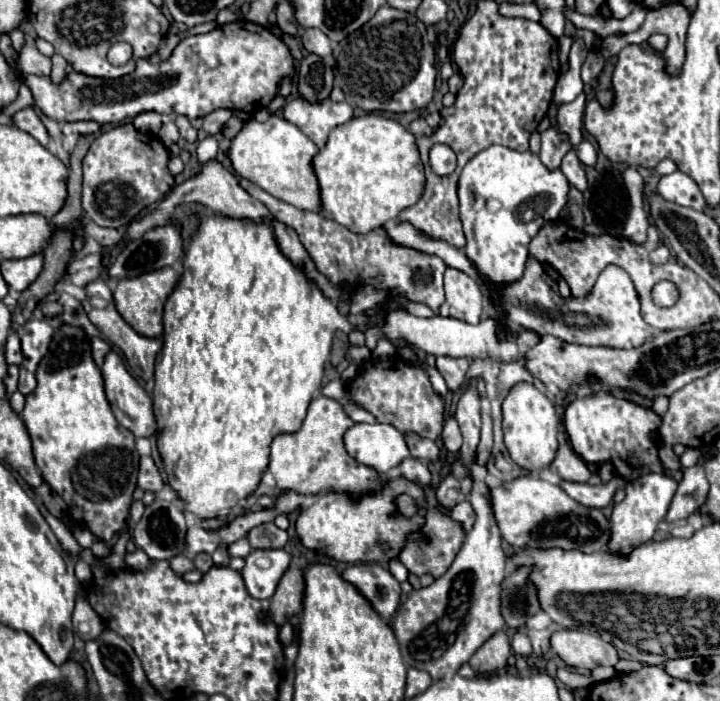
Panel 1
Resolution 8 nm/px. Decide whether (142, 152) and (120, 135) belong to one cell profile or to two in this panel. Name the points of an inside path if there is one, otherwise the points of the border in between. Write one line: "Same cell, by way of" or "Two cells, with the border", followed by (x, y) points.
Same cell, by way of (132, 142)

